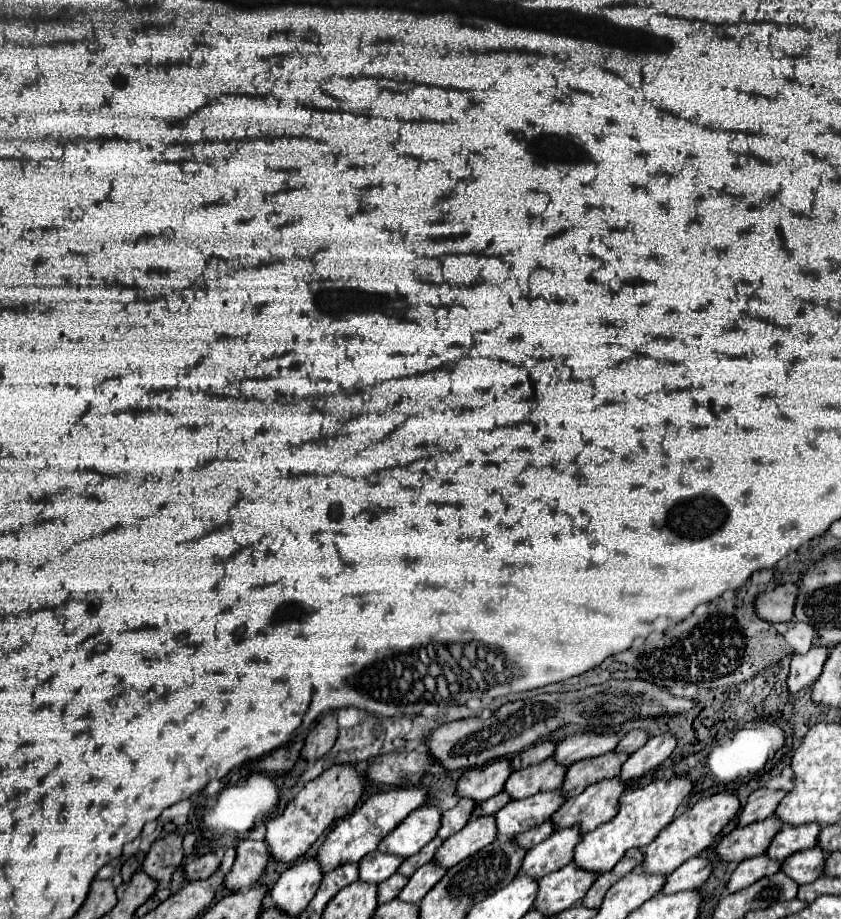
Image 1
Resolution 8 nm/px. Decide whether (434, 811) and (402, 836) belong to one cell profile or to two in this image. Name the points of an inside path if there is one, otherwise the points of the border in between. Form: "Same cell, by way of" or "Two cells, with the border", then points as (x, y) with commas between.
Same cell, by way of (414, 817)

